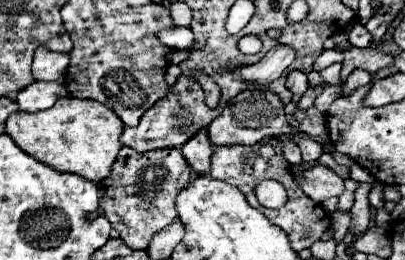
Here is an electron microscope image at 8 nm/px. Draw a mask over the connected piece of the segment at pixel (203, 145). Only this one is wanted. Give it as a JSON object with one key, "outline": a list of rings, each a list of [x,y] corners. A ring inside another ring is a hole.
{"outline":[[[201,130],[201,134],[197,134],[197,138],[189,140],[185,146],[181,146],[181,152],[195,174],[207,174],[211,170],[213,144],[209,142],[205,130]]]}

